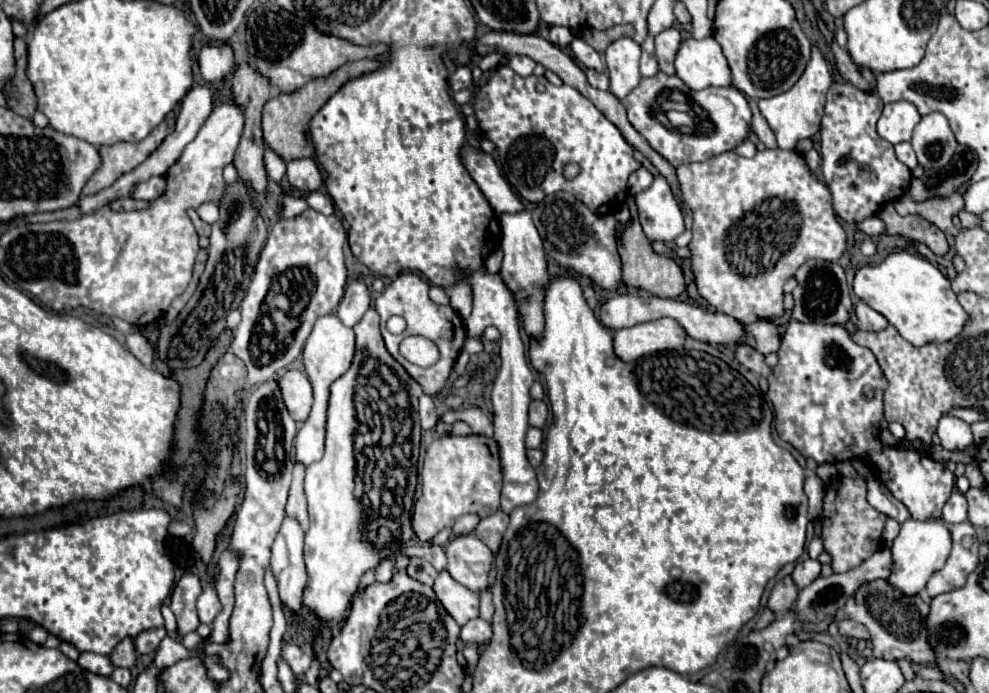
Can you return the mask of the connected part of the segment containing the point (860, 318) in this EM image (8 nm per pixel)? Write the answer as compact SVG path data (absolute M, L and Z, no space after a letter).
M865 303L855 305L855 317L857 317L857 327L863 329L863 331L881 331L881 329L885 329L889 325L887 319L881 313L873 311Z

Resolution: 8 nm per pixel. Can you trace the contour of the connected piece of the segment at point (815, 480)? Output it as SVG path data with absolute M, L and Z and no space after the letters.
M807 475L805 479L805 495L809 499L809 519L819 519L821 517L821 503L823 503L823 481L817 475Z

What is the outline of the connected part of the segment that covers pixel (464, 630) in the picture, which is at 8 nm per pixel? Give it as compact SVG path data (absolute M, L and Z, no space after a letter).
M477 617L477 619L471 619L469 623L465 623L461 627L461 639L465 643L475 643L475 645L483 645L491 639L493 635L493 627L489 621Z

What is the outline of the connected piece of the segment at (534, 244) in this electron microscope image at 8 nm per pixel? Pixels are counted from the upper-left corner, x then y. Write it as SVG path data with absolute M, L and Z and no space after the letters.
M517 211L517 213L501 213L499 215L501 225L501 247L505 251L501 277L507 283L507 287L515 293L515 303L519 309L519 315L523 317L523 325L529 337L539 339L545 319L543 319L543 287L549 281L547 273L547 261L541 237L533 225L529 211Z

